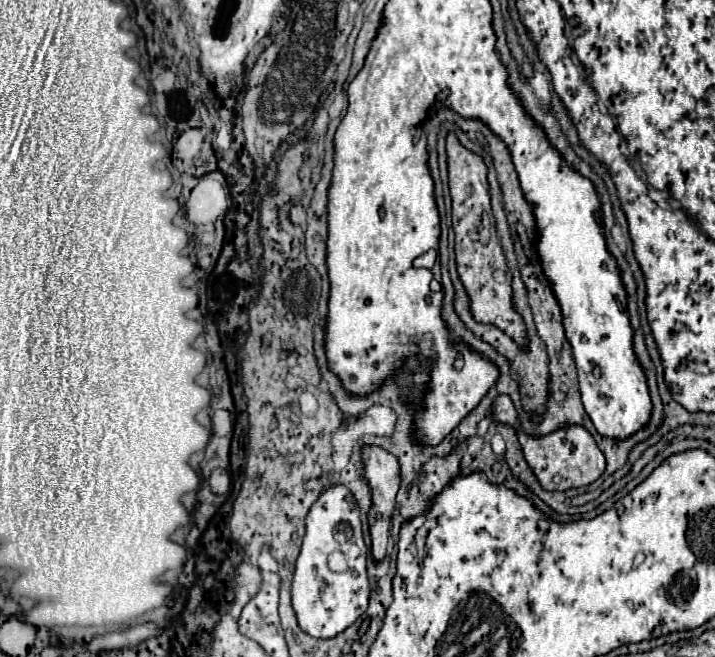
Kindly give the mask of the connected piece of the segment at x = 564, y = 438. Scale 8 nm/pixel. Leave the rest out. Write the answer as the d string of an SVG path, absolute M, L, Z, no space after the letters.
M509 395L497 397L493 415L495 415L495 421L513 425L513 427L516 427L518 437L524 437L524 442L519 443L528 465L537 475L543 489L547 489L547 491L567 491L571 487L585 487L585 485L593 483L595 479L599 479L601 473L605 471L605 457L599 451L593 435L585 427L567 425L567 427L561 427L561 429L557 429L549 435L543 435L543 437L529 436L522 431L518 421L517 409L515 409Z

